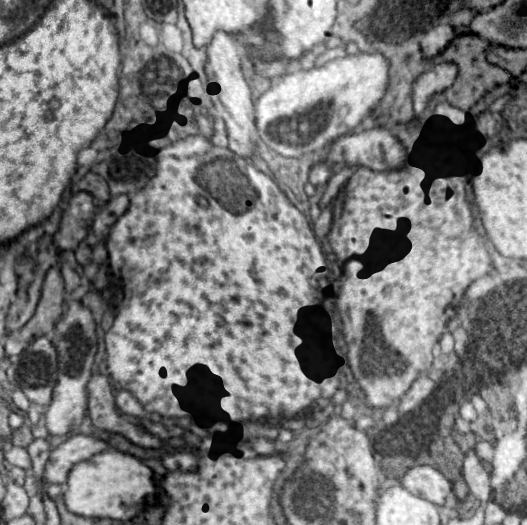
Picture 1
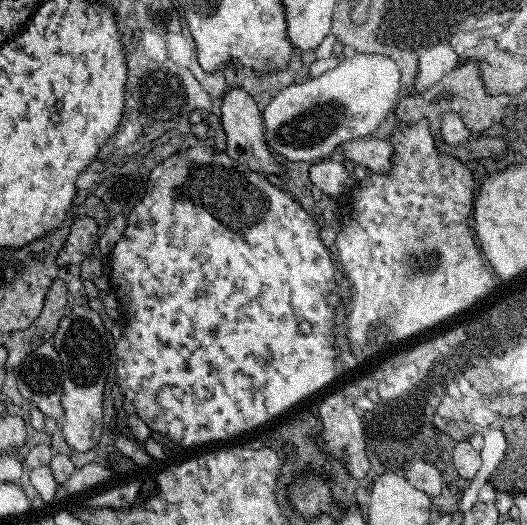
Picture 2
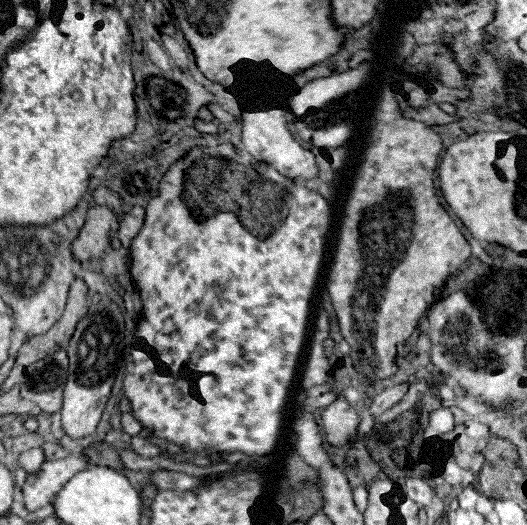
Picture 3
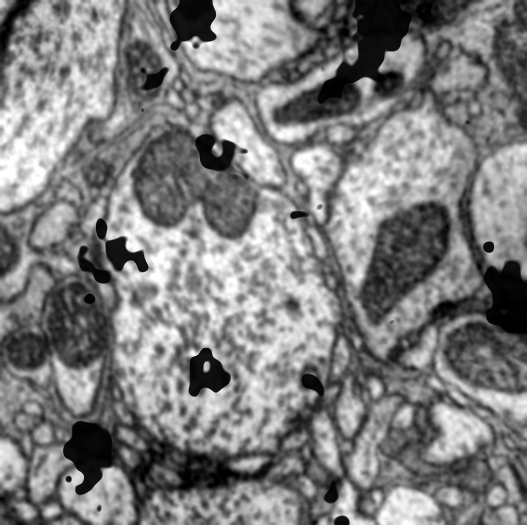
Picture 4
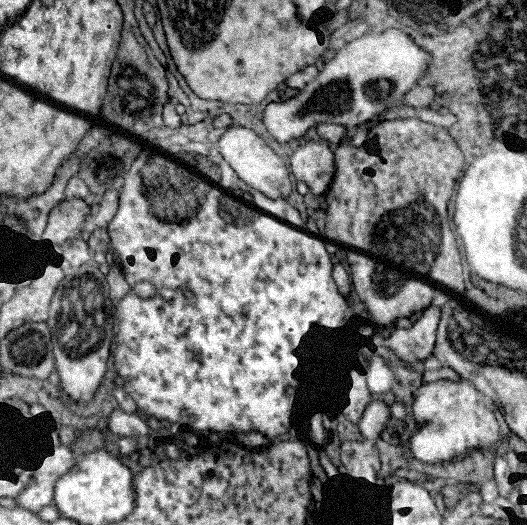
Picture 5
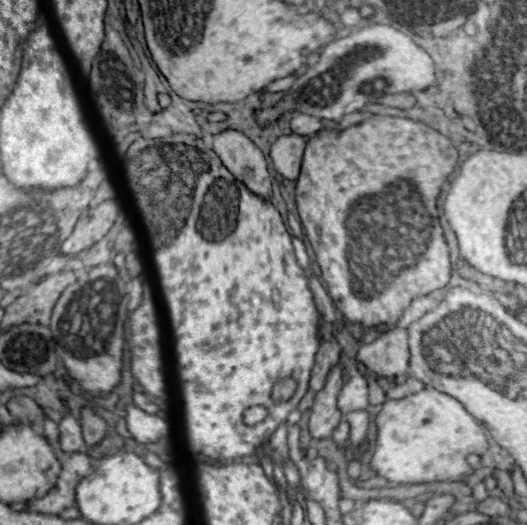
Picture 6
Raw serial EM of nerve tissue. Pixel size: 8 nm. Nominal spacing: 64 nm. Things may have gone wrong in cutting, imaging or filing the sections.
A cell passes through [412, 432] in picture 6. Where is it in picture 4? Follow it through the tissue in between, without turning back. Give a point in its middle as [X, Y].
[462, 431]

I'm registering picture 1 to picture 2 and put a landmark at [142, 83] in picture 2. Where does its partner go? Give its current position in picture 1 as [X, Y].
[138, 71]

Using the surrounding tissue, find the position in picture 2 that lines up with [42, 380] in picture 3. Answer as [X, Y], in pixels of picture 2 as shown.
[33, 377]

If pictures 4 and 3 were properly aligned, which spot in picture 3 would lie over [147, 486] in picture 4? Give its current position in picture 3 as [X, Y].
[145, 489]

